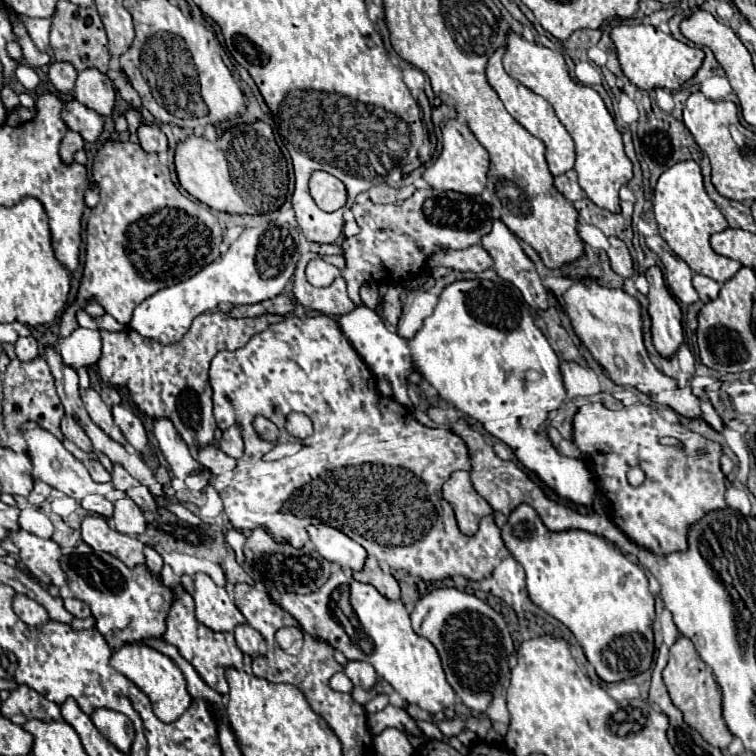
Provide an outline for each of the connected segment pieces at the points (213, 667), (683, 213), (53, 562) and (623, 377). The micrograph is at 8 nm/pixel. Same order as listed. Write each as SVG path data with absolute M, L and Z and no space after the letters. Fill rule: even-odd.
M183 589L177 591L177 601L171 605L171 611L169 611L169 617L167 617L167 631L163 635L163 641L167 641L169 645L175 645L179 649L179 653L183 655L183 659L187 659L195 667L199 677L211 689L215 689L221 697L227 697L229 687L227 687L227 679L225 679L225 669L227 667L241 669L243 667L243 653L237 647L233 633L213 631L207 625L197 621L193 599Z
M681 161L659 177L653 193L653 213L661 237L675 251L675 255L679 255L695 273L711 277L723 285L741 269L739 261L717 255L709 243L709 237L713 233L725 231L729 225L723 213L719 211L719 207L709 199L703 187L703 175L699 163Z
M23 529L9 533L9 539L19 547L21 561L37 581L41 581L43 585L53 583L57 587L67 585L67 575L59 565L61 547L55 541L35 537Z
M575 281L565 293L565 311L571 319L575 335L591 351L595 361L607 371L607 375L613 383L635 387L641 393L647 393L655 403L667 405L683 417L689 417L689 419L701 417L699 397L695 397L689 387L685 387L685 389L677 387L677 381L673 377L667 377L663 371L659 371L651 363L649 353L643 343L641 305L635 297L627 295L623 289L601 287L597 281ZM615 355L621 355L627 361L625 373L621 373L615 367L615 363L613 363Z

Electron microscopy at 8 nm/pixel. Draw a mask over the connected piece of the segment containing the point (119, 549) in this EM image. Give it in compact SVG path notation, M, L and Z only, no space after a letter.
M87 515L81 523L81 537L83 541L93 547L95 551L105 551L121 559L127 567L135 567L139 563L145 563L143 555L143 543L135 537L123 535L115 529L111 529L101 515Z

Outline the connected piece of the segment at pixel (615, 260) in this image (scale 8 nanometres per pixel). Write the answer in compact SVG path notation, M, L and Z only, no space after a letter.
M609 237L609 243L611 243L611 247L609 247L607 255L609 255L611 269L621 277L633 277L635 269L633 269L633 261L631 261L627 245L617 237Z

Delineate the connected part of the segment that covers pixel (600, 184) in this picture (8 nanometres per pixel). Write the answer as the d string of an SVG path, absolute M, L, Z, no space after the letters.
M513 31L507 33L507 53L503 57L503 67L513 79L521 81L525 87L545 97L553 105L559 121L565 125L565 129L575 141L575 171L579 175L581 189L597 207L603 207L611 213L619 213L619 189L633 177L633 165L625 155L621 133L617 131L615 121L599 93L587 85L575 83L569 77L561 51L551 51L543 45L533 45L523 37L515 35Z

